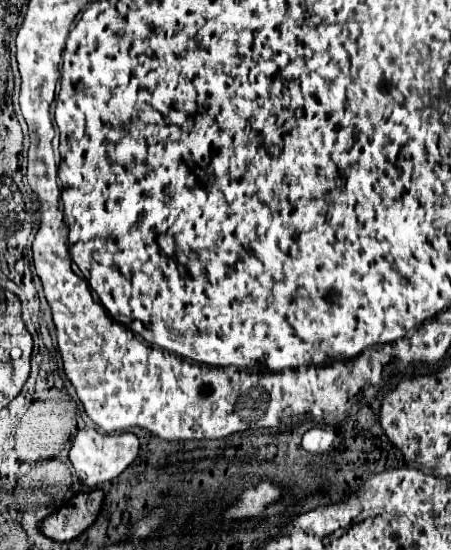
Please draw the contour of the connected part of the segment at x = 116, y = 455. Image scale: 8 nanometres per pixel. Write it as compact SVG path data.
M81 429L71 439L71 449L69 449L69 461L73 463L77 477L89 487L119 477L135 461L137 455L139 455L139 439L133 433L109 435L109 433L99 433L97 429Z

